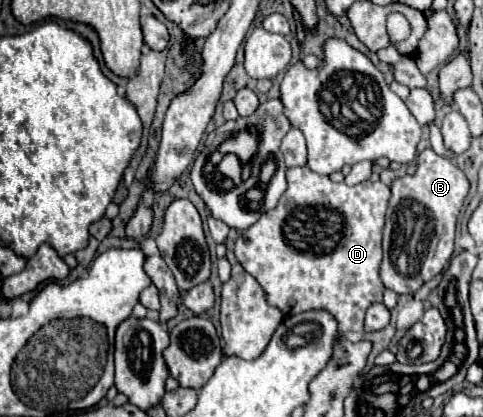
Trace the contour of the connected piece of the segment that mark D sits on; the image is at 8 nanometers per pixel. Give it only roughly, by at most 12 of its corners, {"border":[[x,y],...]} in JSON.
{"border":[[308,167],[236,239],[284,315],[364,331],[390,189]]}

